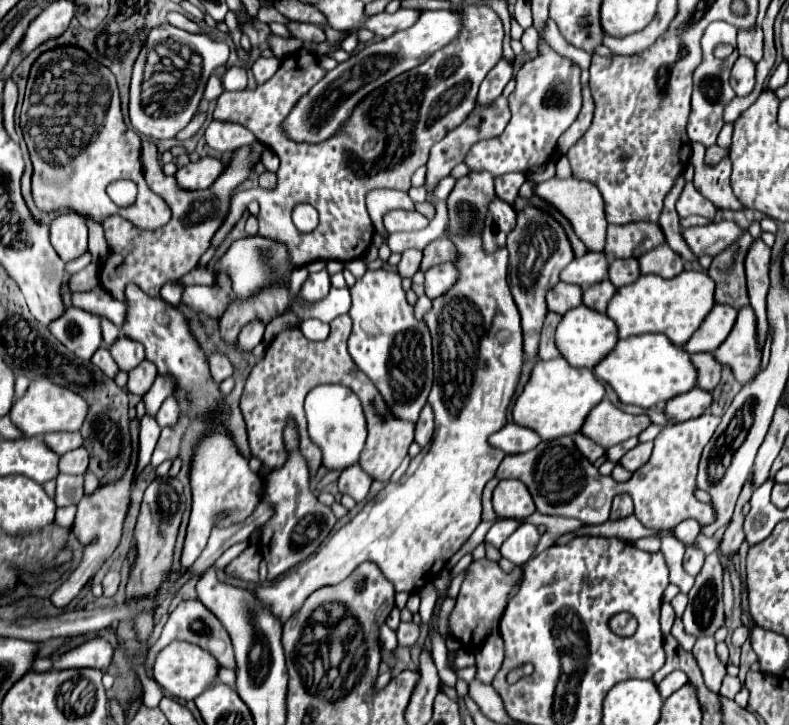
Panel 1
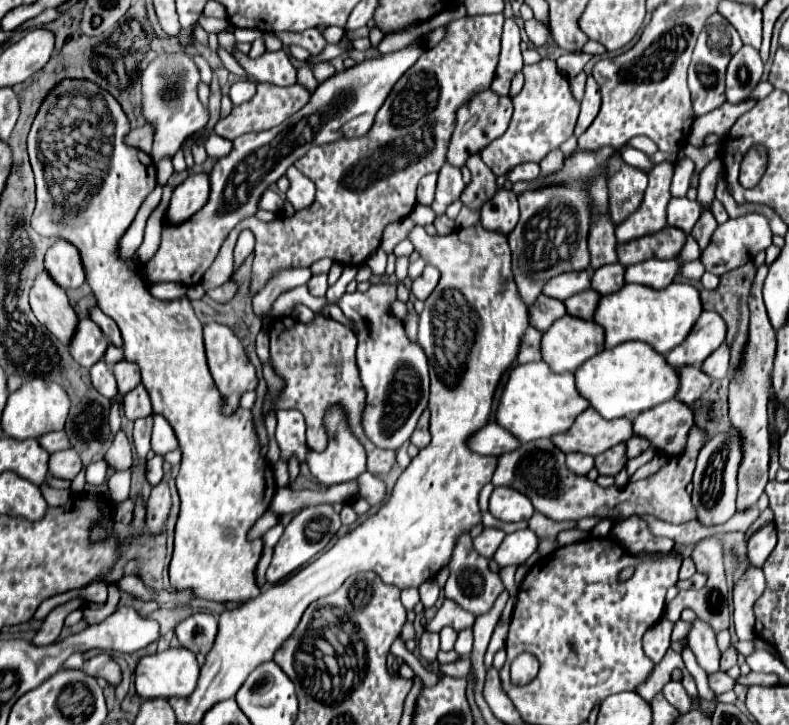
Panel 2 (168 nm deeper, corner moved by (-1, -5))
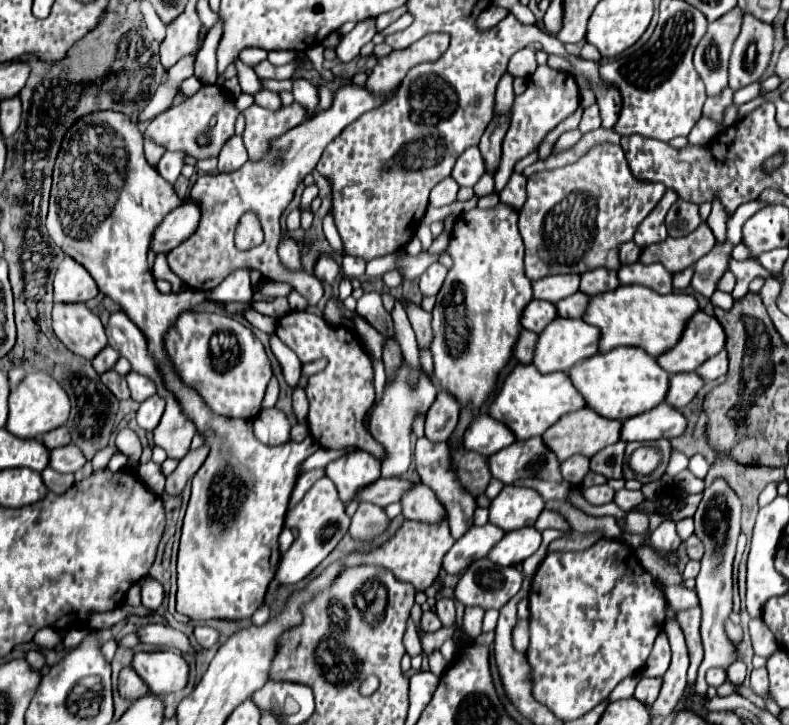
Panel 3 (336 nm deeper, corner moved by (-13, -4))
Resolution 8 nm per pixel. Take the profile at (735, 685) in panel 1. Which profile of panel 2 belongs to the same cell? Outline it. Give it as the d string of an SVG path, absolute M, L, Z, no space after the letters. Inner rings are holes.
M719 671L719 673L713 673L709 677L709 685L717 695L721 695L721 693L727 693L727 691L731 691L735 687L735 679L731 679L723 671Z

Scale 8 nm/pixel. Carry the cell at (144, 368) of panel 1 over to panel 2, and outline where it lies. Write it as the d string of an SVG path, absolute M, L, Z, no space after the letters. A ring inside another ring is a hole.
M139 383L137 389L129 391L123 397L123 411L125 411L127 419L131 419L131 421L135 421L139 417L147 417L151 413L151 399L149 399L149 393L145 391L143 383Z

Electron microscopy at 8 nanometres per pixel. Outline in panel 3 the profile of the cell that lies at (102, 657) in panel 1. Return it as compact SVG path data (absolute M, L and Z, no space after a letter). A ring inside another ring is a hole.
M125 666L119 674L119 694L125 700L139 700L141 696L149 694L149 688L131 666Z

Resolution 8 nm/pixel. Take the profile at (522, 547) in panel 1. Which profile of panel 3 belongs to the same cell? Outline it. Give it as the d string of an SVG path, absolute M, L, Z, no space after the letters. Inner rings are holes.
M533 526L517 528L511 532L505 532L501 542L489 550L487 558L493 560L497 566L515 566L521 564L525 558L529 558L541 544L541 532Z

